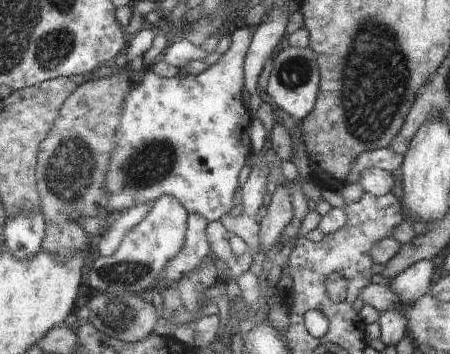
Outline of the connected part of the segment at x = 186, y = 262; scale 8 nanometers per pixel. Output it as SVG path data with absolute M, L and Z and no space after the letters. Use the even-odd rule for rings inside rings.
M196 214L188 216L188 230L185 237L185 247L182 253L172 260L167 269L161 286L178 285L182 278L203 266L204 260L210 256L206 228L208 222Z

